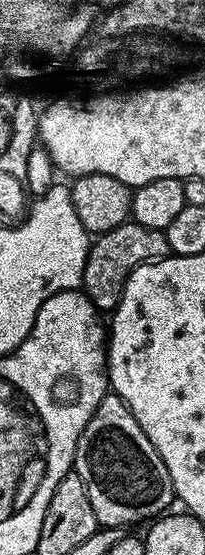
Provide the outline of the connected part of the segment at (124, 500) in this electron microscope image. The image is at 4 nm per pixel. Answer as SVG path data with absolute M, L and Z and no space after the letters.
M112 391L107 392L92 419L88 419L76 443L72 469L84 479L88 499L92 499L92 511L96 511L96 519L102 527L127 527L137 521L149 522L165 514L173 506L170 504L176 501L172 475L168 475L164 459L156 447L152 447L129 407Z

